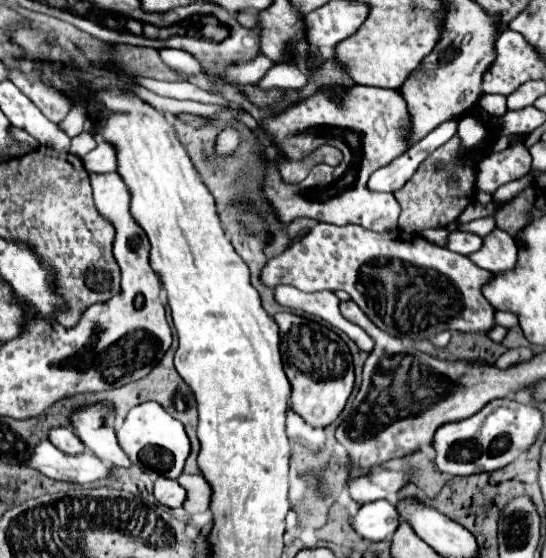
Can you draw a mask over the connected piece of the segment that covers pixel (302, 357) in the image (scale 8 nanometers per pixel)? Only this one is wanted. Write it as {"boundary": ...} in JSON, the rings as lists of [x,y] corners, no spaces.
{"boundary":[[[278,312],[274,320],[280,326],[280,350],[284,370],[292,386],[290,402],[294,412],[316,428],[332,424],[344,410],[354,386],[352,356],[346,342],[334,330],[292,312]]]}

